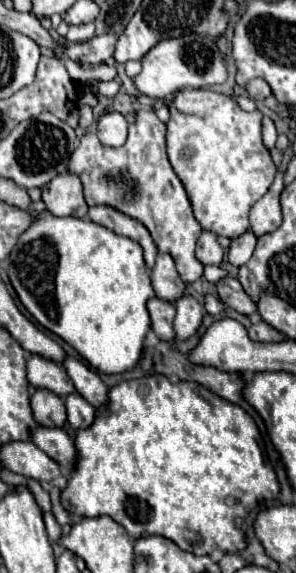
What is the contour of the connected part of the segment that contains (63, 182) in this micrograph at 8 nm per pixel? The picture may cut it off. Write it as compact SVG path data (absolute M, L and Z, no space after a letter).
M73 172L55 176L41 190L43 190L43 202L53 216L75 216L75 218L87 216L83 184L79 176L73 176Z

